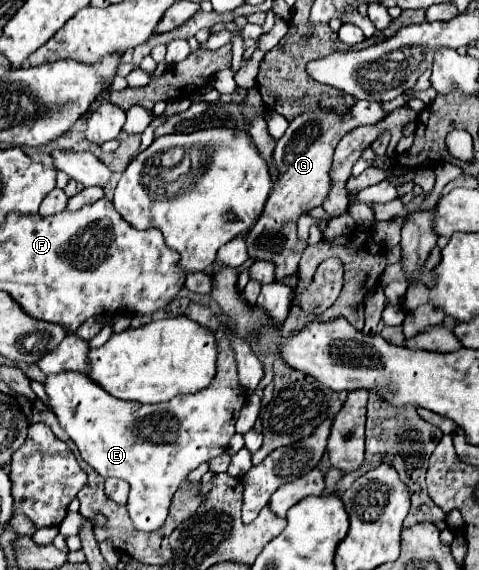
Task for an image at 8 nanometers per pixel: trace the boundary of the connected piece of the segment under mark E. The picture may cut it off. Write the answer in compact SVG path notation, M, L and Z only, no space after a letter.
M190 304L184 314L204 324L204 328L214 330L220 340L216 380L196 394L176 396L164 404L140 404L108 394L84 372L58 372L44 380L50 408L58 416L64 432L76 442L82 460L104 478L114 476L130 482L126 508L134 526L144 532L158 530L166 522L172 494L180 482L202 462L220 456L228 448L234 436L236 416L246 402L226 334L228 326L224 326L210 308L200 304Z

